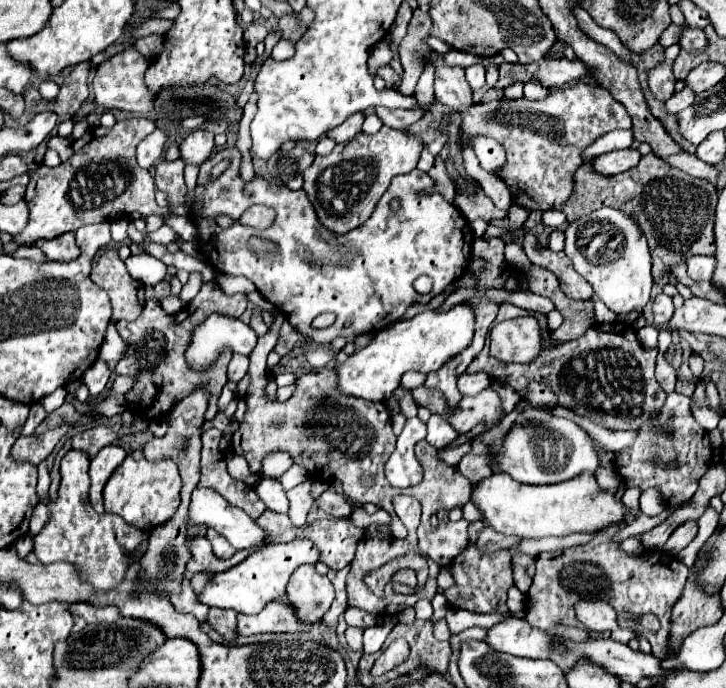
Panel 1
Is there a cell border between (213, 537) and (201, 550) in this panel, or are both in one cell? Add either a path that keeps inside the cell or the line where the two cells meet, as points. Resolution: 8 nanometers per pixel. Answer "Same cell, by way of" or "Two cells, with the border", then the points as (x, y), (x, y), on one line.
Two cells, with the border (204, 534), (208, 537), (208, 541), (212, 543), (214, 554), (220, 560), (228, 560), (237, 553), (237, 550)

